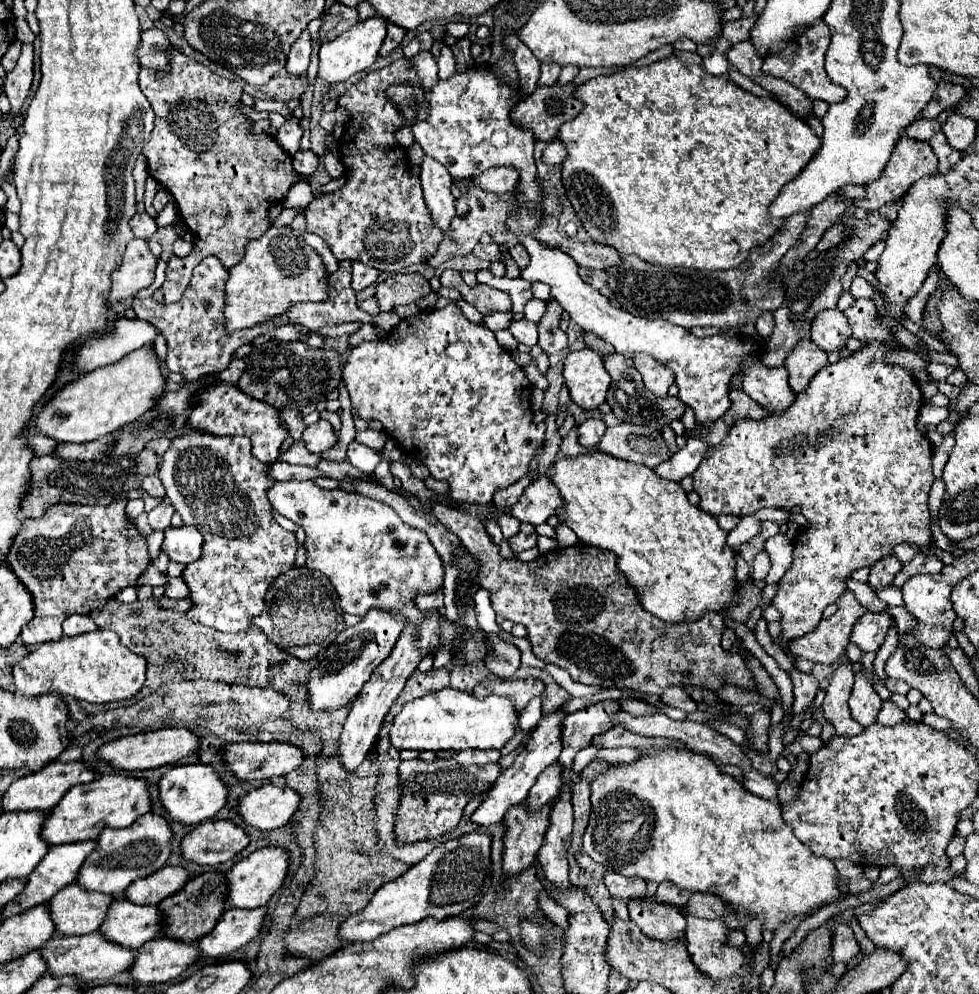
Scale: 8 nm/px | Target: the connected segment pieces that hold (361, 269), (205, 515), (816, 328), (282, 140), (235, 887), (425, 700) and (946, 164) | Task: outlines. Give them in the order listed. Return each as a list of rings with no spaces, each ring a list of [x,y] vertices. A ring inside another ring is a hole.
[[[354,260],[354,270],[352,270],[352,288],[354,288],[356,292],[364,290],[366,286],[370,286],[370,284],[376,282],[378,274],[380,274],[380,272],[374,270],[372,266],[366,266],[364,262]]]
[[[196,430],[176,436],[162,458],[158,476],[166,488],[166,496],[182,516],[184,524],[196,526],[204,536],[202,556],[182,570],[182,580],[190,590],[188,600],[192,602],[186,610],[186,618],[192,622],[220,632],[246,632],[250,628],[250,618],[264,608],[264,594],[270,582],[294,566],[298,548],[296,534],[284,530],[270,514],[272,506],[266,498],[266,490],[274,482],[266,478],[266,466],[268,464],[252,458],[248,438],[210,438],[210,434],[198,434]]]
[[[838,308],[820,310],[812,320],[810,338],[824,352],[838,352],[840,348],[844,348],[848,336],[850,336],[850,326],[846,326],[846,316]]]
[[[290,116],[290,118],[284,122],[284,126],[278,130],[278,136],[276,136],[276,142],[278,142],[284,150],[288,150],[290,154],[296,154],[296,152],[298,152],[300,138],[302,138],[302,134],[304,134],[300,122],[302,122],[302,118]]]
[[[262,848],[252,852],[250,856],[238,860],[232,870],[226,872],[226,898],[224,904],[228,908],[242,908],[242,910],[252,910],[258,906],[266,906],[272,894],[282,886],[284,876],[288,870],[288,856],[282,848]]]
[[[444,688],[414,698],[404,704],[402,712],[394,716],[390,730],[390,744],[394,748],[410,750],[466,750],[466,748],[502,748],[514,736],[514,722],[518,712],[508,698],[486,696],[484,700],[472,694]]]
[[[942,132],[934,134],[928,142],[930,142],[934,154],[938,156],[938,172],[940,172],[940,174],[946,174],[946,172],[950,170],[950,166],[954,166],[956,162],[962,160],[962,154],[960,154],[958,150],[954,150],[954,148],[948,146],[946,136],[944,136]]]

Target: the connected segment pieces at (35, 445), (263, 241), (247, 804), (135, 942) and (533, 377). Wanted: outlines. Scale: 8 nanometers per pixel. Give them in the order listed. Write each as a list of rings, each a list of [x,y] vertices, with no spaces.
[[[26,428],[26,438],[28,438],[28,444],[34,454],[50,454],[54,450],[54,446],[58,444],[52,438],[46,438],[42,434],[32,434],[28,428]]]
[[[270,226],[258,240],[246,244],[244,258],[230,268],[226,282],[226,328],[230,332],[250,328],[266,318],[284,314],[286,308],[300,300],[320,302],[326,298],[328,270],[322,258],[302,240],[302,234],[292,226]]]
[[[264,784],[238,800],[238,814],[244,824],[258,830],[282,828],[290,822],[298,808],[300,796],[288,786]]]
[[[114,898],[112,904],[108,906],[106,918],[100,926],[100,934],[108,942],[120,944],[130,950],[138,950],[144,942],[148,942],[150,938],[156,938],[160,934],[160,926],[162,926],[162,920],[160,920],[160,912],[156,906],[136,906],[126,898]]]
[[[533,363],[528,365],[524,371],[526,372],[526,377],[530,380],[530,383],[543,391],[548,387],[548,380],[544,374],[541,374],[535,367]]]

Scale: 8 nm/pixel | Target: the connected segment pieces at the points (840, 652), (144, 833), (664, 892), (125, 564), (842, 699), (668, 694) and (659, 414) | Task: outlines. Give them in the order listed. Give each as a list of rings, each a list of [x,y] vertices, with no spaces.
[[[848,590],[842,594],[842,598],[838,598],[836,614],[828,620],[822,620],[814,632],[790,642],[786,654],[820,664],[838,664],[846,654],[850,630],[864,612],[864,606]]]
[[[152,812],[136,818],[134,824],[128,828],[122,830],[104,828],[96,838],[96,848],[84,860],[76,884],[88,892],[122,896],[130,882],[146,878],[166,864],[170,856],[170,840],[172,840],[170,826],[162,816],[156,816]]]
[[[662,882],[658,886],[658,892],[654,896],[654,900],[658,902],[666,902],[666,904],[676,904],[676,906],[684,906],[688,902],[688,898],[692,896],[692,892],[688,890],[680,890],[678,886],[672,886],[670,882]]]
[[[114,500],[106,506],[84,506],[84,504],[56,504],[42,518],[26,518],[20,532],[4,558],[6,566],[14,570],[18,580],[34,598],[34,618],[22,628],[20,640],[26,646],[36,646],[50,640],[60,640],[62,622],[70,614],[90,614],[102,608],[110,598],[116,596],[124,586],[136,586],[136,578],[148,568],[146,540],[140,536],[134,524],[126,516],[126,500]]]
[[[842,662],[830,680],[830,686],[826,690],[826,698],[822,704],[824,718],[836,728],[840,736],[854,736],[862,730],[862,726],[858,726],[852,720],[850,710],[848,710],[848,698],[850,698],[852,684],[854,684],[852,664]]]
[[[671,685],[663,691],[661,700],[665,704],[682,709],[687,713],[694,712],[698,709],[698,703],[692,700],[686,690],[683,687],[675,685]]]
[[[604,354],[604,366],[612,378],[606,402],[610,404],[612,412],[616,418],[622,418],[624,422],[634,422],[634,424],[644,424],[644,426],[654,426],[656,430],[662,430],[664,424],[670,424],[674,418],[680,418],[686,410],[684,402],[680,398],[674,396],[666,396],[666,398],[654,398],[654,394],[650,394],[644,384],[642,384],[642,376],[634,366],[634,360],[622,354]]]

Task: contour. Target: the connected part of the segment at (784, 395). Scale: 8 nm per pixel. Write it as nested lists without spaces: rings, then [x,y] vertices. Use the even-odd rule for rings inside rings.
[[[746,358],[740,366],[742,390],[768,412],[782,412],[794,400],[784,368],[768,368],[760,358]]]

